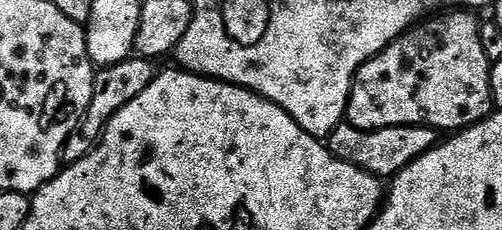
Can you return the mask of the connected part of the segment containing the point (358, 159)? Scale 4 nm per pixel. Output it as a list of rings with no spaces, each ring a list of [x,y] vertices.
[[[345,120],[334,129],[328,139],[330,151],[348,164],[356,164],[362,170],[374,174],[380,180],[393,179],[412,160],[428,152],[439,141],[439,131],[428,126],[397,126],[379,130],[361,130]]]

